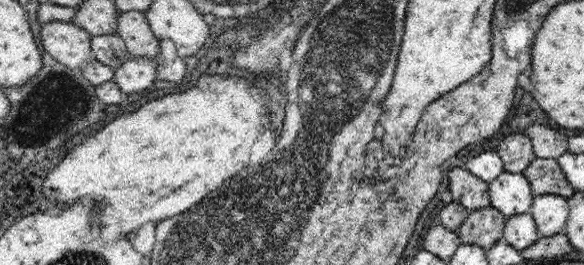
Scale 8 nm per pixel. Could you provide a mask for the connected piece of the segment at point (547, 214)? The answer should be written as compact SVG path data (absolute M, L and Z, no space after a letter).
M540 194L533 199L529 213L537 225L538 237L548 237L563 231L568 219L568 200L559 194Z

